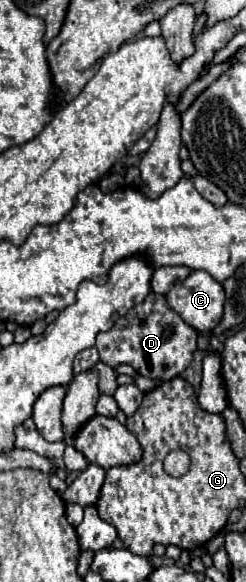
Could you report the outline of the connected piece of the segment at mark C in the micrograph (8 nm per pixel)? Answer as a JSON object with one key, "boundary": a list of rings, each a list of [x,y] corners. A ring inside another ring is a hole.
{"boundary":[[[192,272],[166,294],[168,306],[198,332],[214,330],[224,312],[224,288],[208,272]]]}

